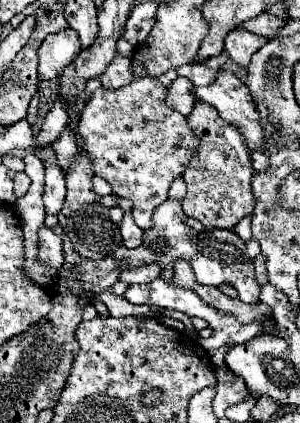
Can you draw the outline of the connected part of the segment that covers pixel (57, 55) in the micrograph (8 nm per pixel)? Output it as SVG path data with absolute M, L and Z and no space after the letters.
M72 28L60 30L56 34L46 36L38 50L38 74L40 78L56 78L62 74L62 70L78 56L80 52L80 40L78 34Z

